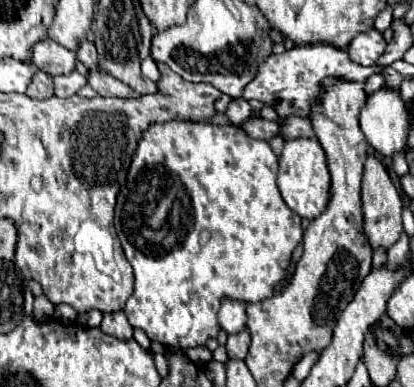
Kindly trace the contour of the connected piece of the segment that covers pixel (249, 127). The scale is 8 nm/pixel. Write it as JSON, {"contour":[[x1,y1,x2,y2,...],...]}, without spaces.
{"contour":[[248,118,240,126,250,138,260,138,260,140,270,140,272,136,278,134,278,124,264,120,264,118]]}

